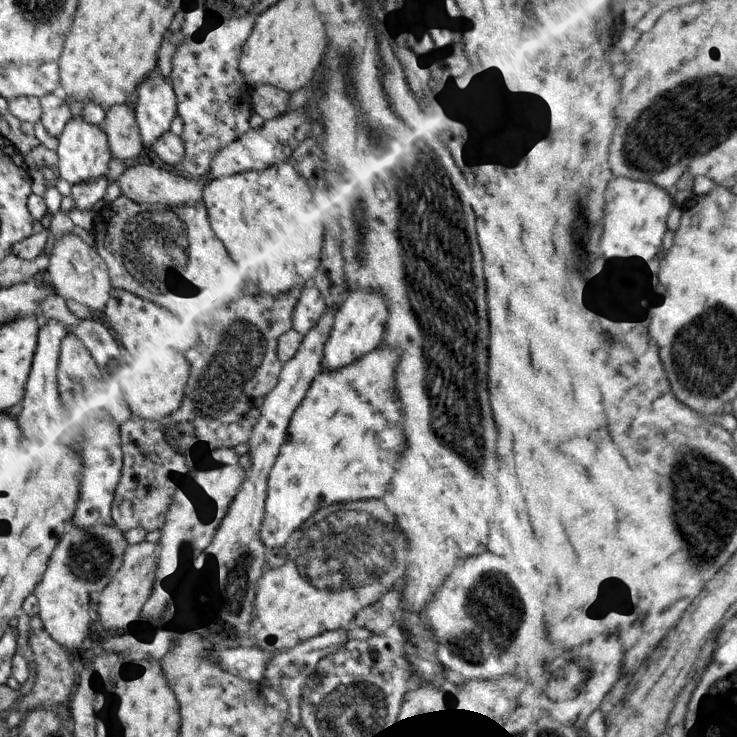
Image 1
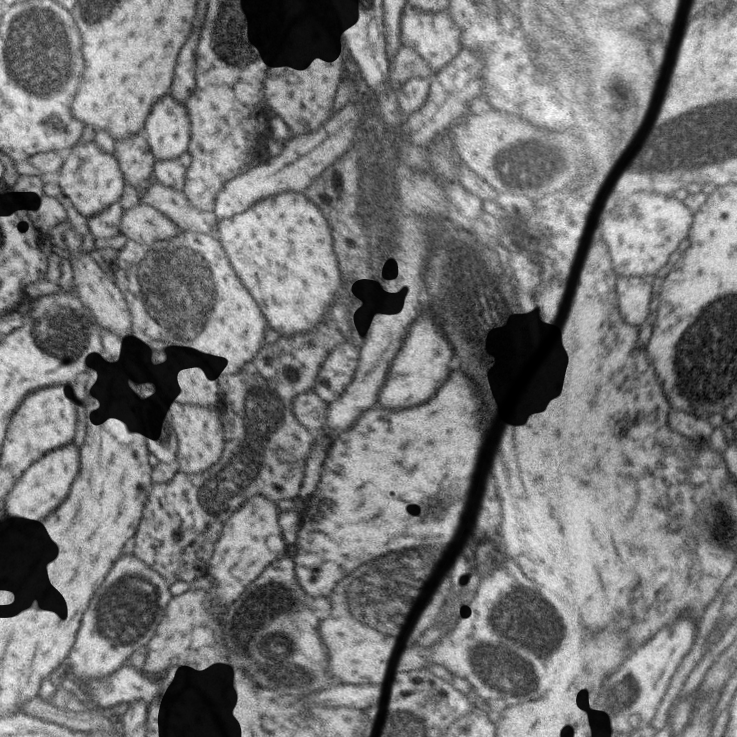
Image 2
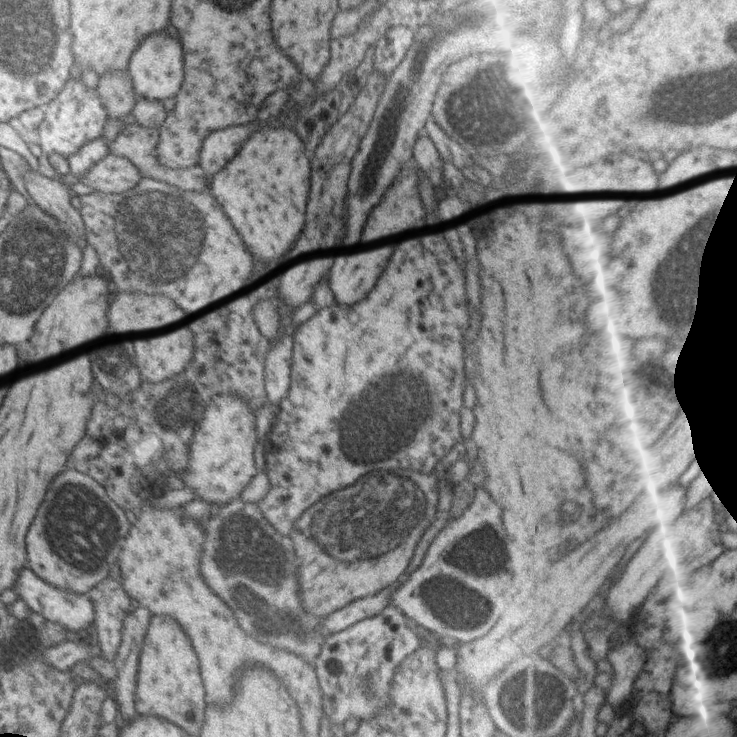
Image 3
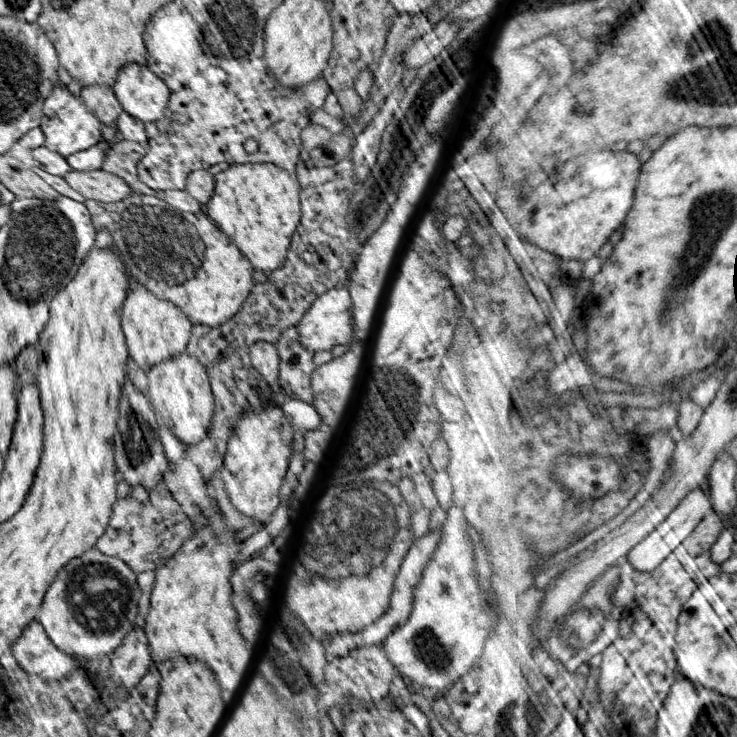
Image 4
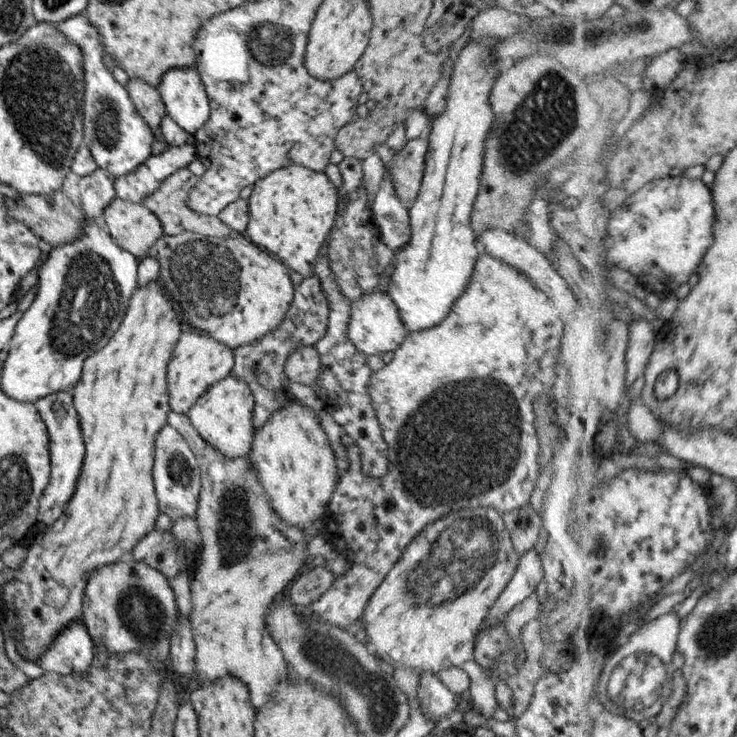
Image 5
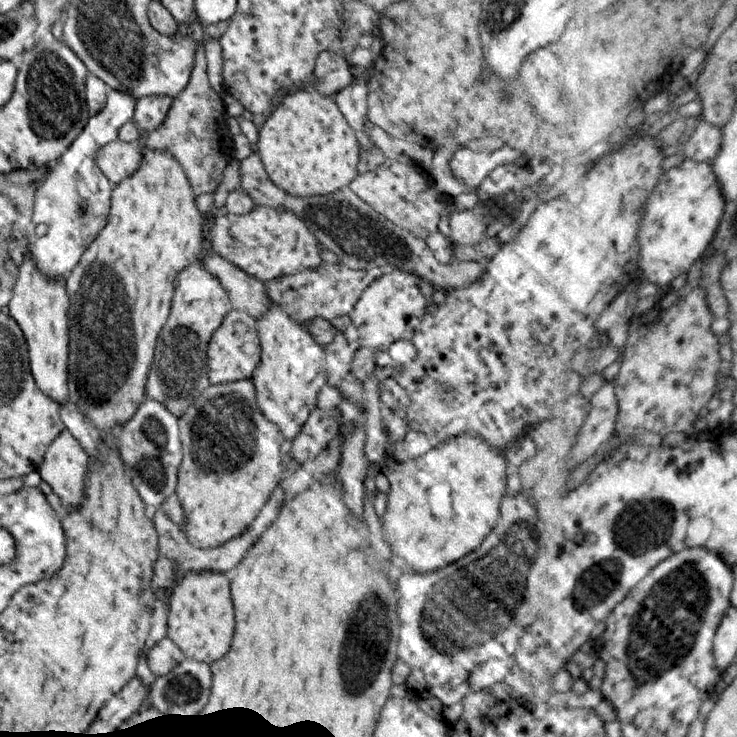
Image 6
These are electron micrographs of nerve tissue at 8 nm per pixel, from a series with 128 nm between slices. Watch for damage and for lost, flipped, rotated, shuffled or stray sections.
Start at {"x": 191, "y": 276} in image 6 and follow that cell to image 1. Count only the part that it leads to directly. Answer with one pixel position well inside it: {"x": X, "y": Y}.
{"x": 148, "y": 332}

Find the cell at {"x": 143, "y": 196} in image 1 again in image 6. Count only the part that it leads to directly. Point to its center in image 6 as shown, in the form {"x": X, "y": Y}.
{"x": 117, "y": 160}

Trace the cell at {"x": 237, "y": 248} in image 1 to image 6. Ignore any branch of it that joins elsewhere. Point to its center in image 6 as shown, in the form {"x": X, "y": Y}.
{"x": 308, "y": 148}

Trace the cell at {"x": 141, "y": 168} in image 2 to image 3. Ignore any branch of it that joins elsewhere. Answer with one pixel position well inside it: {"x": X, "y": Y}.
{"x": 116, "y": 93}

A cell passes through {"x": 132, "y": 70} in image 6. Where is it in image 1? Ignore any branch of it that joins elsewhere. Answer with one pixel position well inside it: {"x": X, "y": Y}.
{"x": 84, "y": 153}

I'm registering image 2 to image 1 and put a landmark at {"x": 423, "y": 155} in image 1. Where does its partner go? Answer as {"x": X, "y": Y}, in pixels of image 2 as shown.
{"x": 448, "y": 220}

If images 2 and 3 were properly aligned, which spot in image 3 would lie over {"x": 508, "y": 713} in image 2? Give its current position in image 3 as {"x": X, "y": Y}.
{"x": 459, "y": 646}

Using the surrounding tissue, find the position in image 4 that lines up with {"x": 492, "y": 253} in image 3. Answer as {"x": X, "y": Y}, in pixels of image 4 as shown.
{"x": 468, "y": 285}

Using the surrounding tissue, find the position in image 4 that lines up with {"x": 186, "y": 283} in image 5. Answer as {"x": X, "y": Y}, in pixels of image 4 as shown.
{"x": 153, "y": 241}

